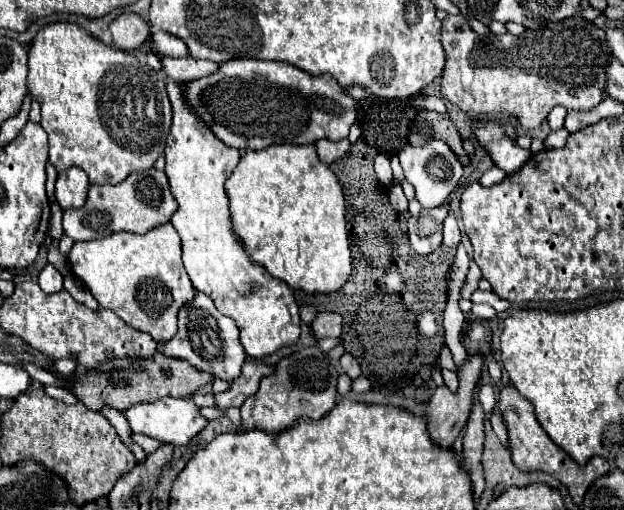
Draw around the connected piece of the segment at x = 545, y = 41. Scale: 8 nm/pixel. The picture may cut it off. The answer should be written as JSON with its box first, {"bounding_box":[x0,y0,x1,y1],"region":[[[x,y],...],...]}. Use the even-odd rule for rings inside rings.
{"bounding_box":[440,16,608,130],"region":[[[446,16],[442,20],[442,48],[446,52],[446,66],[444,66],[444,72],[442,72],[442,84],[440,84],[440,92],[442,92],[442,98],[450,100],[454,106],[458,106],[460,110],[464,110],[470,118],[480,118],[484,114],[500,114],[500,112],[506,112],[506,114],[514,114],[518,116],[520,124],[526,128],[526,130],[534,130],[542,124],[542,120],[548,116],[548,112],[556,106],[556,104],[562,104],[566,106],[568,110],[592,110],[600,98],[604,98],[604,78],[606,78],[606,72],[604,72],[604,66],[606,66],[606,58],[608,58],[608,44],[606,44],[606,34],[596,28],[592,22],[586,22],[586,20],[576,20],[576,18],[566,18],[562,22],[554,22],[550,26],[544,26],[544,28],[538,28],[538,30],[526,30],[522,36],[512,36],[512,34],[502,34],[502,36],[490,36],[486,38],[486,42],[470,28],[470,24],[466,22],[464,16]]]}

